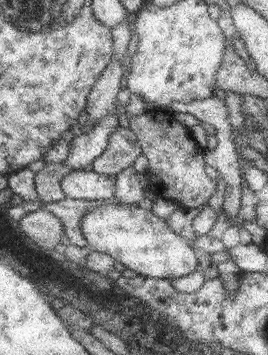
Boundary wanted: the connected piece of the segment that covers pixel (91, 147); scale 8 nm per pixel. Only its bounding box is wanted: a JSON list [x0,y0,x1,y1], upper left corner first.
[62,87,132,171]

